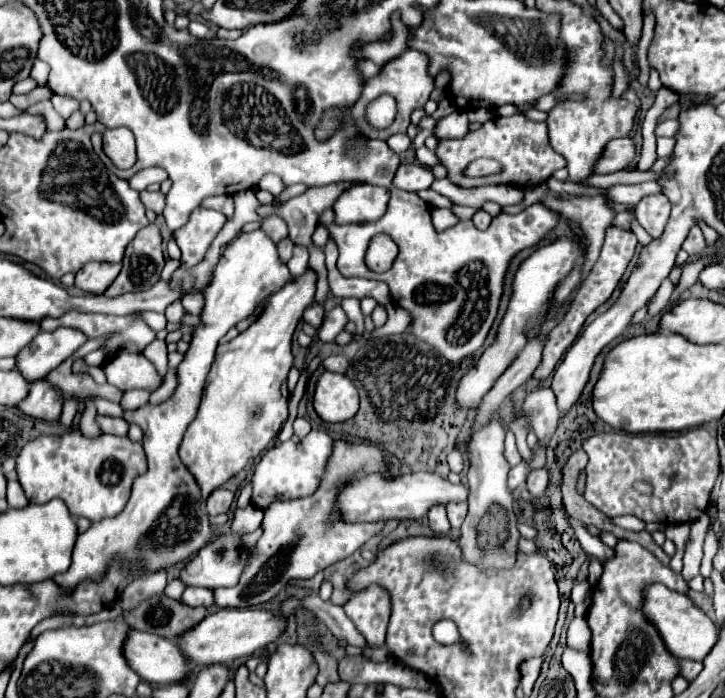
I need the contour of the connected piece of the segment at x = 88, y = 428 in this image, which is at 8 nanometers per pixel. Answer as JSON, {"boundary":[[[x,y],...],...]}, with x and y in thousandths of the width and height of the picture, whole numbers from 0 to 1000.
{"boundary":[[[126,570],[120,573],[120,582],[117,582],[117,590],[112,599],[112,619],[114,619],[114,625],[139,625],[142,622],[131,602],[131,579]]]}

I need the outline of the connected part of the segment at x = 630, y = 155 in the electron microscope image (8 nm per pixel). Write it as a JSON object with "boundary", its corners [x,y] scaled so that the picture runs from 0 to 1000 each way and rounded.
{"boundary":[[[873,198],[843,201],[823,235],[823,249],[843,249],[843,246],[862,244],[873,232],[876,215],[879,215],[879,209],[876,209]]]}

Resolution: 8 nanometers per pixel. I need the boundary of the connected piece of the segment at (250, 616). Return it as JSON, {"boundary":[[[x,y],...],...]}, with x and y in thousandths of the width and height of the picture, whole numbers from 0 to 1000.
{"boundary":[[[308,871],[288,880],[277,894],[244,914],[244,923],[263,951],[305,951],[363,931],[368,923],[382,920],[393,900],[396,888],[366,871]]]}

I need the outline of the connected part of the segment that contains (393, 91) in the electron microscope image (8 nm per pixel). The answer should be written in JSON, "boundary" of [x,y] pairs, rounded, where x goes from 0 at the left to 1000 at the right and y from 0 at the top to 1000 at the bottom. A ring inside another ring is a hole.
{"boundary":[[[561,72],[561,74],[553,77],[550,83],[539,86],[537,92],[531,92],[523,109],[506,115],[503,129],[501,129],[495,146],[492,146],[492,149],[484,155],[484,160],[481,160],[481,163],[492,172],[492,181],[498,183],[498,189],[501,189],[506,198],[534,201],[537,195],[561,186],[561,181],[564,181],[564,175],[567,175],[567,172],[564,172],[567,160],[570,160],[572,155],[578,155],[578,152],[586,152],[586,146],[592,143],[592,135],[594,135],[597,126],[600,126],[600,112],[589,103],[589,97],[592,97],[592,80],[589,80],[589,77],[575,74],[575,72]],[[526,135],[537,135],[537,138],[542,138],[545,146],[548,146],[548,166],[545,166],[539,183],[534,183],[534,186],[517,186],[517,183],[512,183],[512,178],[506,178],[506,172],[503,172],[503,155],[506,155],[506,149],[514,146],[514,143],[517,143],[520,138],[526,138]]]}

